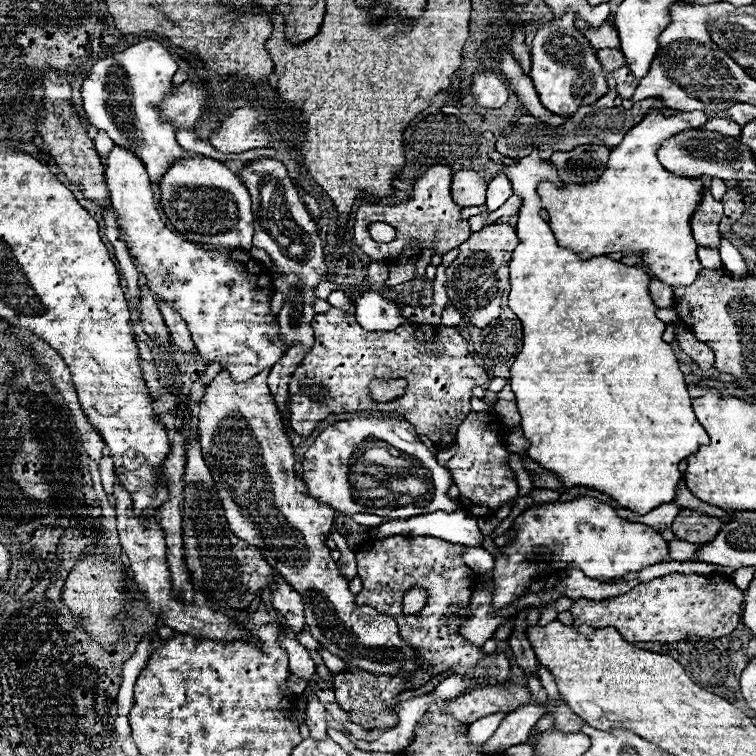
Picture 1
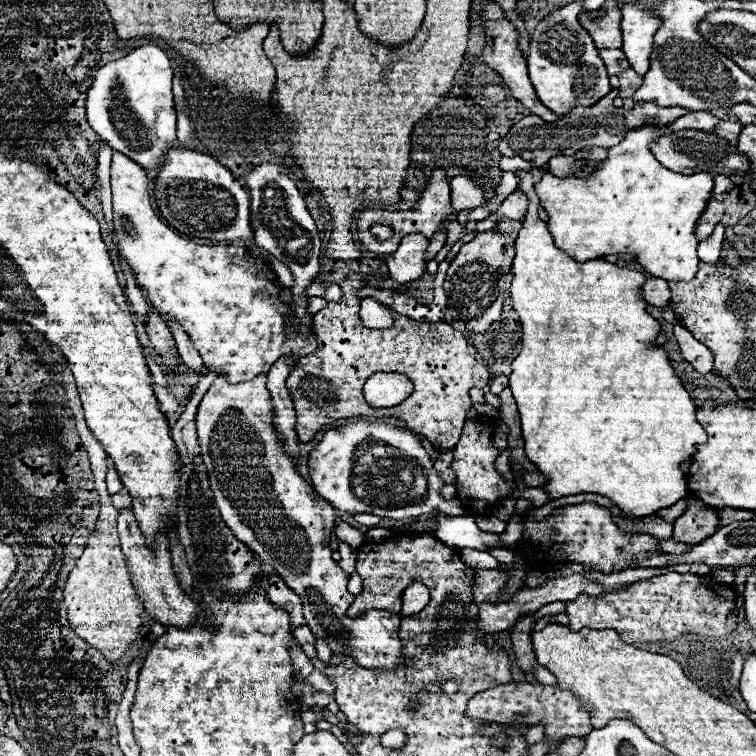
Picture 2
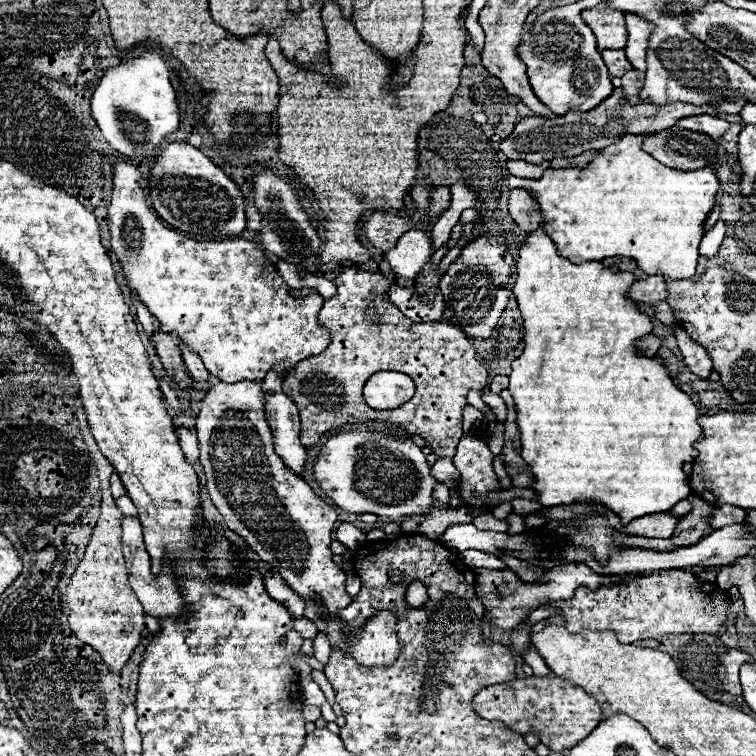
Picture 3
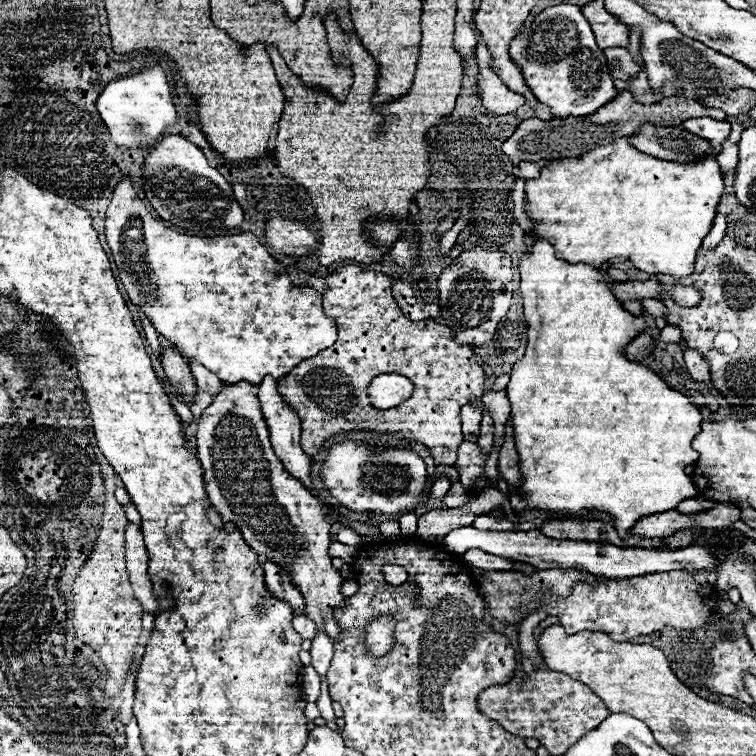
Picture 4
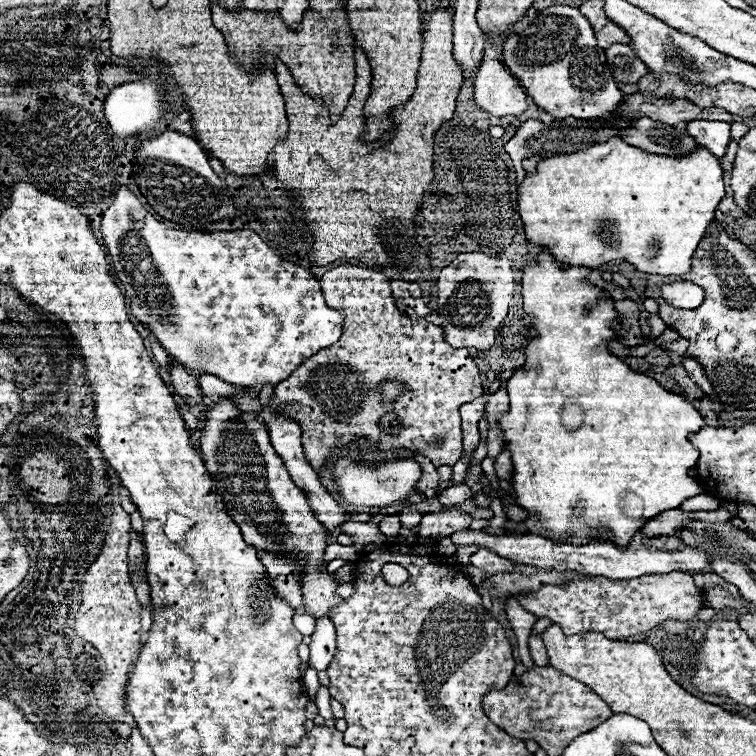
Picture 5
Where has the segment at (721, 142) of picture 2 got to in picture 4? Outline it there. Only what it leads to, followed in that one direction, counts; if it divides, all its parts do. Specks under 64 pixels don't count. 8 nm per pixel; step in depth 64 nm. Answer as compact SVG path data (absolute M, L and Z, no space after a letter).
M642 124L636 134L630 136L632 146L640 152L656 156L660 160L672 162L694 162L704 156L714 156L710 144L698 136L692 136L680 126L660 126Z

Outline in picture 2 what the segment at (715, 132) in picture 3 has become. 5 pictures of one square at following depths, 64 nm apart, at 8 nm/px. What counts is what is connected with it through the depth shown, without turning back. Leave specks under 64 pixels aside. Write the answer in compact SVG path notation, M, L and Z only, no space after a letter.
M690 112L681 116L676 122L662 128L644 126L638 130L632 130L624 136L624 140L612 148L608 148L608 156L598 164L598 168L586 176L554 176L552 172L546 172L542 180L534 186L542 208L548 212L548 230L560 250L564 250L570 258L576 262L586 262L592 258L604 258L608 254L636 254L640 266L648 270L652 276L664 278L664 280L676 280L676 282L688 282L694 278L698 270L698 254L696 246L700 240L696 240L696 224L698 216L706 210L706 204L712 198L714 190L714 176L708 172L696 172L696 174L678 174L672 172L652 156L648 150L648 144L654 142L662 132L675 132L683 129L702 130L702 132L714 132L720 118L710 116L710 112Z

